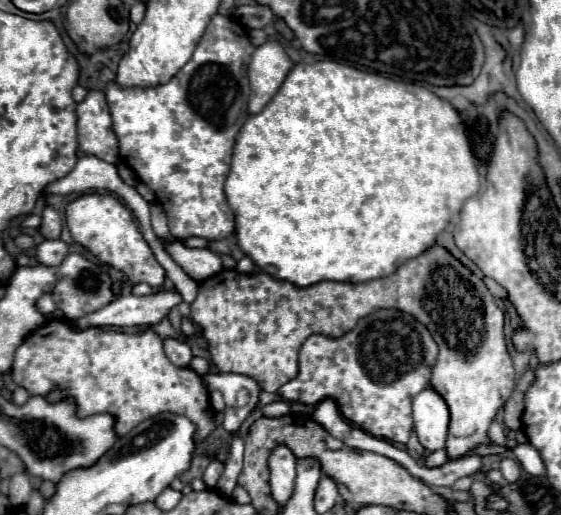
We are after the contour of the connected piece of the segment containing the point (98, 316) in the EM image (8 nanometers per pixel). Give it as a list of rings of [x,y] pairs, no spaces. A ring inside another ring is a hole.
[[[158,291],[150,297],[138,297],[132,293],[122,293],[106,307],[88,313],[80,319],[70,319],[70,327],[84,331],[90,327],[136,327],[136,325],[156,325],[160,323],[174,305],[182,301],[176,291]]]

